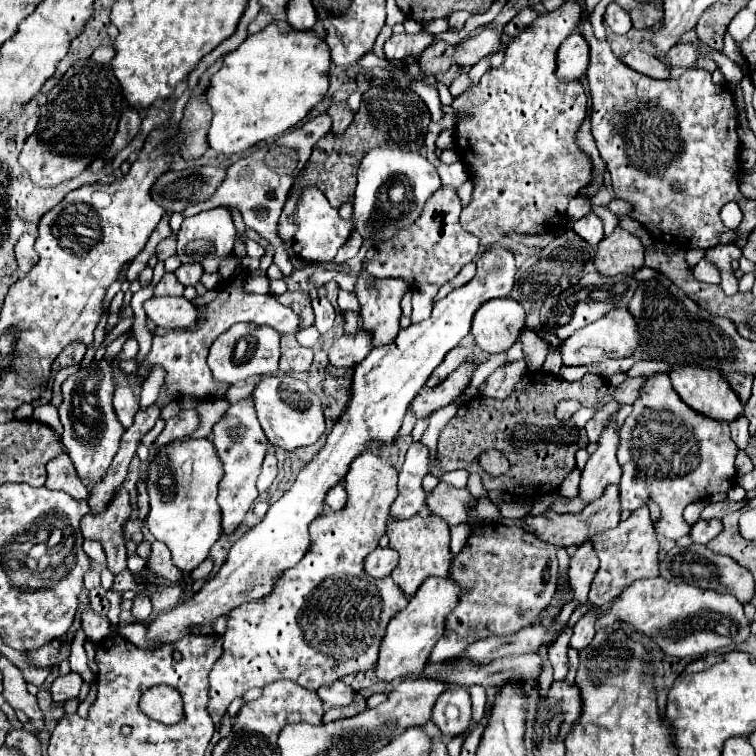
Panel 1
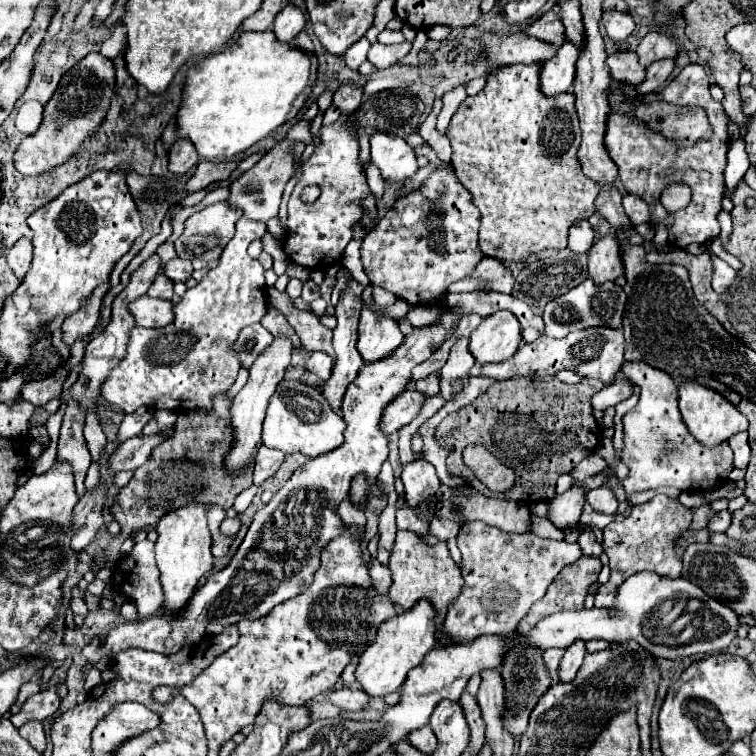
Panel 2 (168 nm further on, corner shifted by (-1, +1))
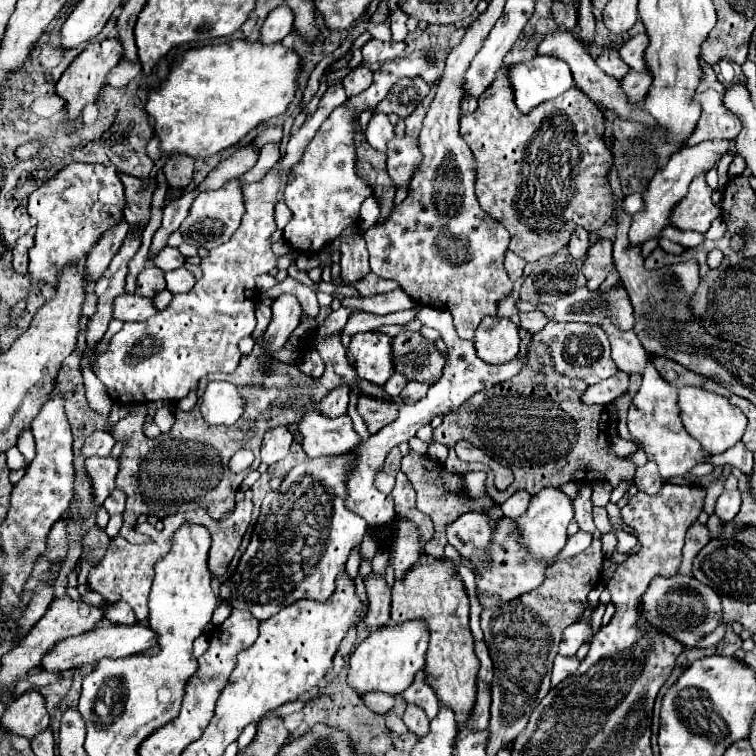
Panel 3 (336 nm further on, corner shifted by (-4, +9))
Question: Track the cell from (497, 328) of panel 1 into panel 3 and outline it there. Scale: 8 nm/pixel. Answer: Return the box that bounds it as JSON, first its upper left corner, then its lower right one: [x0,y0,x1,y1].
[475,316,519,364]

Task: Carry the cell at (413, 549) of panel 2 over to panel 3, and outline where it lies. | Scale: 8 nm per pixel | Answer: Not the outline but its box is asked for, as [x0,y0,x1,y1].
[391,560,479,734]

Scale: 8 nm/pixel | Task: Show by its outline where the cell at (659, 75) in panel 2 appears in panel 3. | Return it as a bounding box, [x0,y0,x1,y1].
[621,70,651,104]

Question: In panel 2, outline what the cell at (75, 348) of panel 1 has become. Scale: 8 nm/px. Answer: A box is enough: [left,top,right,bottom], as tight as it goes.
[62,284,108,348]

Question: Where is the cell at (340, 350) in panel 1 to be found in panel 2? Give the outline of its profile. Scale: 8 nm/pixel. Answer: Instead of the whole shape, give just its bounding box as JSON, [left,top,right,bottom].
[306,352,332,380]

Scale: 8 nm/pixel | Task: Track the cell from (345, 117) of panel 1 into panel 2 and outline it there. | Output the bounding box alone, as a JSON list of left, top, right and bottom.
[334,86,362,114]

